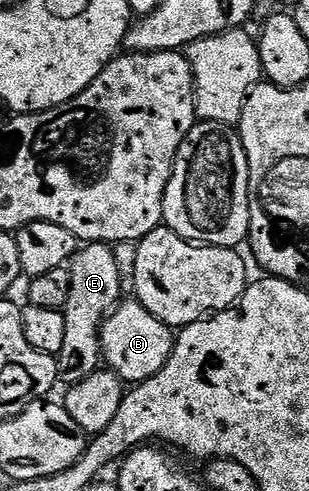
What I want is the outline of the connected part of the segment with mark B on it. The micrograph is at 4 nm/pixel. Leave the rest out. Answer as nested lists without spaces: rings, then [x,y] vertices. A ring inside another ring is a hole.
[[[136,299],[127,300],[118,303],[101,324],[101,355],[108,371],[116,374],[126,385],[136,386],[150,380],[163,370],[163,366],[167,366],[167,358],[171,358],[173,353],[175,332]]]

